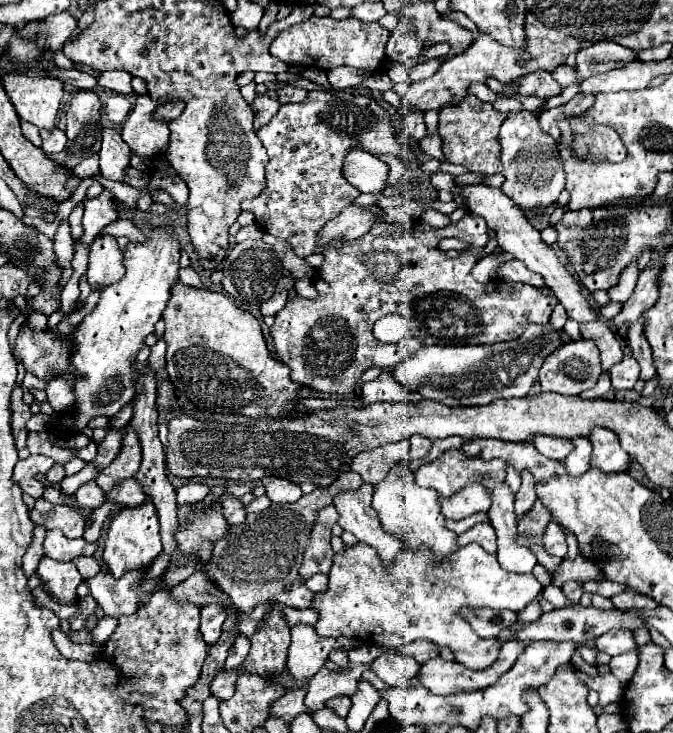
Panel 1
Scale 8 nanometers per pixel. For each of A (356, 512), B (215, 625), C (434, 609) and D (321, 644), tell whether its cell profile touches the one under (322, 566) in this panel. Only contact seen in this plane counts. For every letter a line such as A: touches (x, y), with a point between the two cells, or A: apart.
A: touches (337, 512)
B: apart
C: touches (332, 564)
D: apart

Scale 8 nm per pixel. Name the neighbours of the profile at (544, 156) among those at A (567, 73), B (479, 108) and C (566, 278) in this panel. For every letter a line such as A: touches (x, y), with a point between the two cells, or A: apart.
A: apart
B: touches (501, 144)
C: touches (512, 201)

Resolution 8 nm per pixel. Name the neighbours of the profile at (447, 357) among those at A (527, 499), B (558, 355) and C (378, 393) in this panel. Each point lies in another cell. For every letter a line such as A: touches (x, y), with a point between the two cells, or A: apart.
A: apart
B: touches (544, 359)
C: touches (398, 381)

